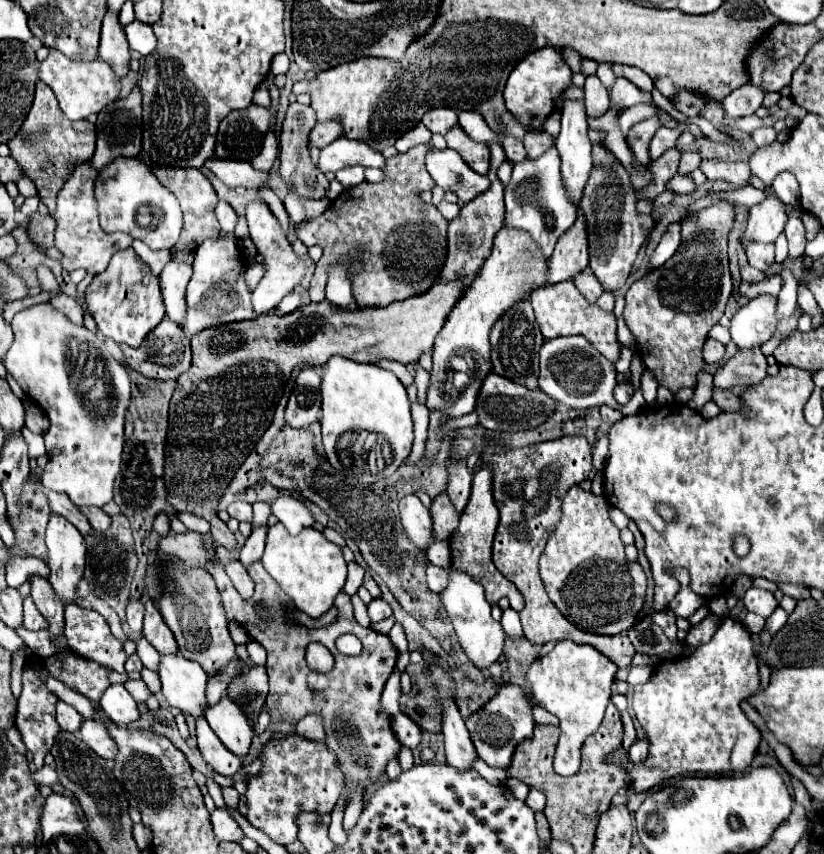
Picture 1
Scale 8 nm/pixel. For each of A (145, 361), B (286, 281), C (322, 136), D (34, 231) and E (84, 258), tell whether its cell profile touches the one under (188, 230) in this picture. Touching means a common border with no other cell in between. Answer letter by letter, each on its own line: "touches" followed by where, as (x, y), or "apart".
A: apart
B: apart
C: apart
D: apart
E: apart

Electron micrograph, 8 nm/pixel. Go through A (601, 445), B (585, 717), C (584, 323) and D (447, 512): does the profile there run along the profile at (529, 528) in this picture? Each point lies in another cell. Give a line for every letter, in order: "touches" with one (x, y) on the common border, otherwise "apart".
A: touches (592, 456)
B: touches (591, 646)
C: apart
D: apart

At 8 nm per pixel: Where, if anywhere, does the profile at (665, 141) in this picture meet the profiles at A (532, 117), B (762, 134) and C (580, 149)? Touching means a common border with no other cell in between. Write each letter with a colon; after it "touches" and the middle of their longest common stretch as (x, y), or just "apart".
A: apart
B: apart
C: apart

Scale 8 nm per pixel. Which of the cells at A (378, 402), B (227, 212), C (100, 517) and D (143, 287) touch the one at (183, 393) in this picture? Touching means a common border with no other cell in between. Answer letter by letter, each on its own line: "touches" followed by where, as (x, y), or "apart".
A: touches (351, 360)
B: apart
C: apart
D: apart

